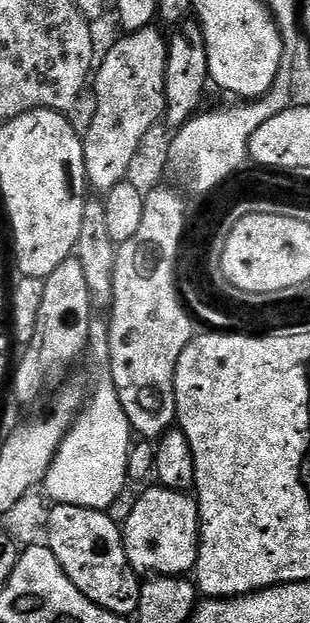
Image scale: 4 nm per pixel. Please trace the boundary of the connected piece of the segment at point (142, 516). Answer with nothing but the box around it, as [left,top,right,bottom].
[121,488,198,577]

